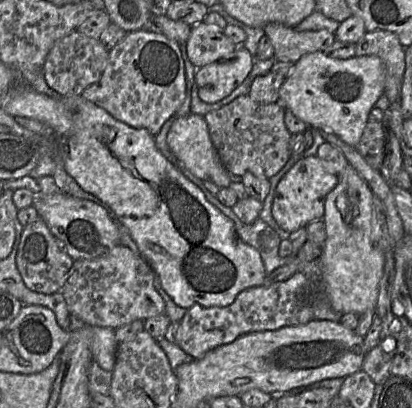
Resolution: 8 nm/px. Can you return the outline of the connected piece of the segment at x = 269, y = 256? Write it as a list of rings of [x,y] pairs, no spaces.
[[[220,207],[220,212],[231,219],[240,239],[260,253],[267,274],[292,259],[292,257],[283,258],[279,255],[280,237],[260,218],[251,224],[246,224],[239,219],[232,208]]]

